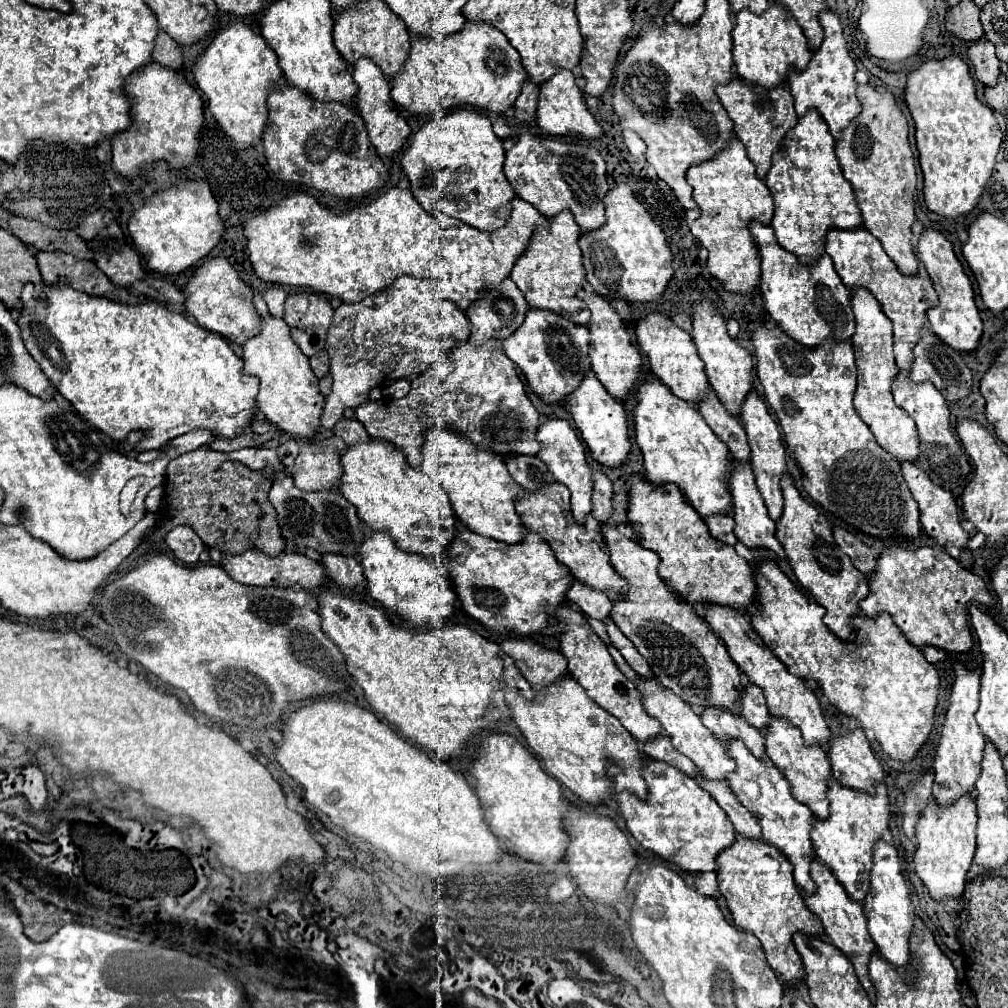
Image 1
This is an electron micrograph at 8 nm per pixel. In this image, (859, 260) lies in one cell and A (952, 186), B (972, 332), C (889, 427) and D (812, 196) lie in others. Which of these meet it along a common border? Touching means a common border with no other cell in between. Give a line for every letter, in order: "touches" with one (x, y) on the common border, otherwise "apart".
A: apart
B: touches (931, 305)
C: touches (887, 317)
D: touches (837, 228)

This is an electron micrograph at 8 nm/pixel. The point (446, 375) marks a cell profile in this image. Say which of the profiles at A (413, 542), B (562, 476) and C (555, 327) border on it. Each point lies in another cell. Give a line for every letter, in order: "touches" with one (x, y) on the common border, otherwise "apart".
A: touches (397, 447)
B: touches (536, 439)
C: touches (508, 356)

